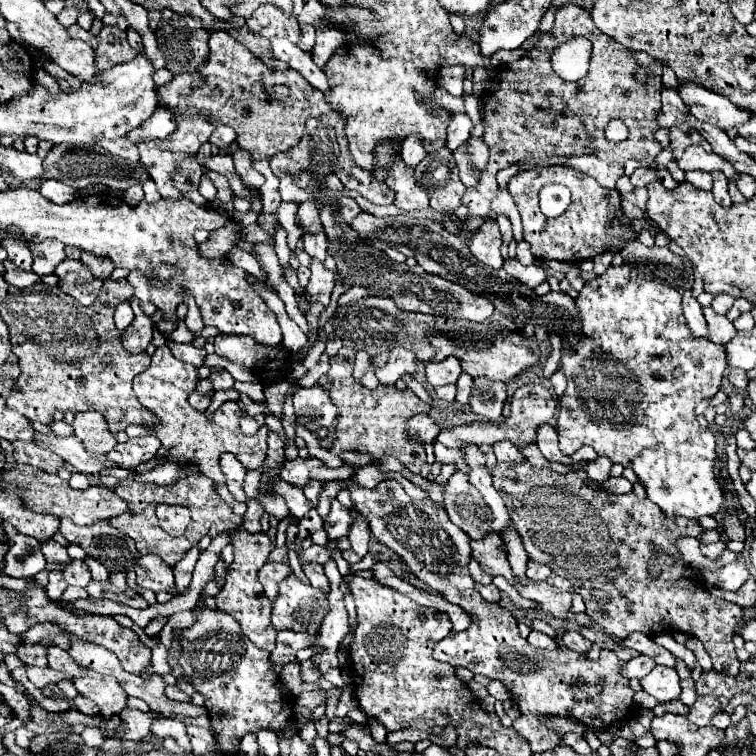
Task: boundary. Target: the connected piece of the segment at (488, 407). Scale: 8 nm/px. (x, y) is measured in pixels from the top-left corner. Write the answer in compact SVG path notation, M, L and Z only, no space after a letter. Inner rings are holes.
M478 377L474 381L470 407L476 413L484 415L490 421L498 421L504 401L506 401L506 385L504 383L496 383L486 377Z

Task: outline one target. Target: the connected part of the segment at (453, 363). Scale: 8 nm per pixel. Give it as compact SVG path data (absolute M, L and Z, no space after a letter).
M448 357L440 363L426 363L426 379L432 387L456 383L460 371L460 361L456 357Z

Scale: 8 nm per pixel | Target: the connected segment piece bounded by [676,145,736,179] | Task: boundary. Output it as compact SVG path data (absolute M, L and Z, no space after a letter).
M692 145L692 147L688 147L686 151L684 151L684 157L680 157L680 159L676 159L676 163L678 163L678 167L682 169L682 171L694 171L694 169L700 169L700 171L722 171L728 179L732 179L734 175L736 175L736 171L734 171L734 167L728 163L728 161L724 161L720 155L716 155L716 153L708 153L708 151L704 151L702 147L698 147L698 145Z

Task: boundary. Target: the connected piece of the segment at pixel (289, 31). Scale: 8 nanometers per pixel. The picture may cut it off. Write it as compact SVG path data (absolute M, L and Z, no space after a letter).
M260 5L252 17L246 19L246 25L250 31L258 35L266 35L268 39L290 39L292 43L298 43L300 39L300 25L292 13L284 13L282 9L276 9L274 5Z

